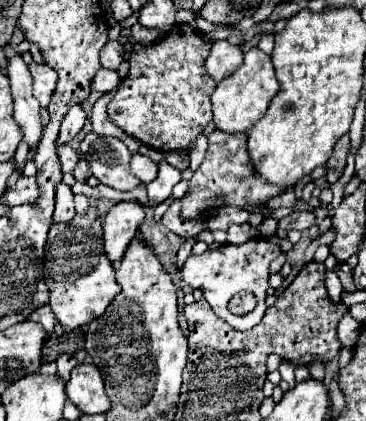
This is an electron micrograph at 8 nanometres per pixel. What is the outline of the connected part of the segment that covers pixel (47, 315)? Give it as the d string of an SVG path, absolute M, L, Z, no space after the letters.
M49 305L39 307L37 311L33 311L33 313L29 315L29 319L31 319L31 321L41 323L41 325L43 325L43 329L45 329L47 333L51 333L51 331L53 331L53 325L55 325L55 315L53 315L53 311L51 311L51 307L49 307Z

